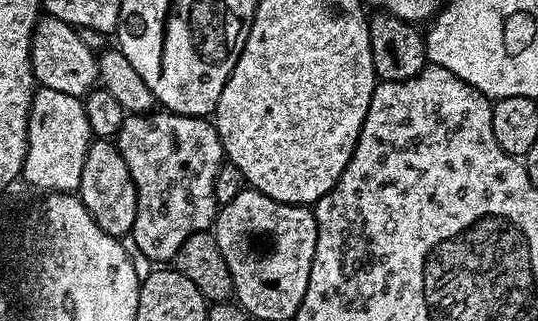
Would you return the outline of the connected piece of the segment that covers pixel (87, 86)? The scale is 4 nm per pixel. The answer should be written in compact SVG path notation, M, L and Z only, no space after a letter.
M50 16L40 17L31 37L31 67L39 86L69 92L69 96L83 98L96 89L99 82L99 59L88 45L84 45L78 29L65 20Z

